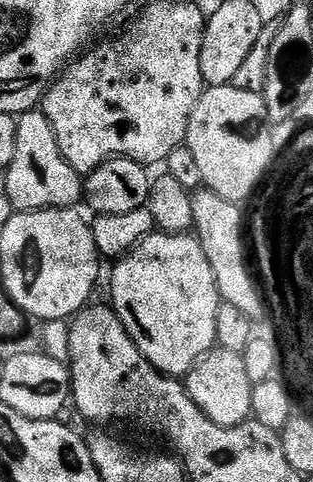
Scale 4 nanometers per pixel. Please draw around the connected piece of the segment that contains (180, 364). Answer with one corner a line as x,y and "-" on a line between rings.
154,232
114,266
109,294
123,328
159,373
184,379
189,369
217,346
215,315
222,301
207,252
192,233

